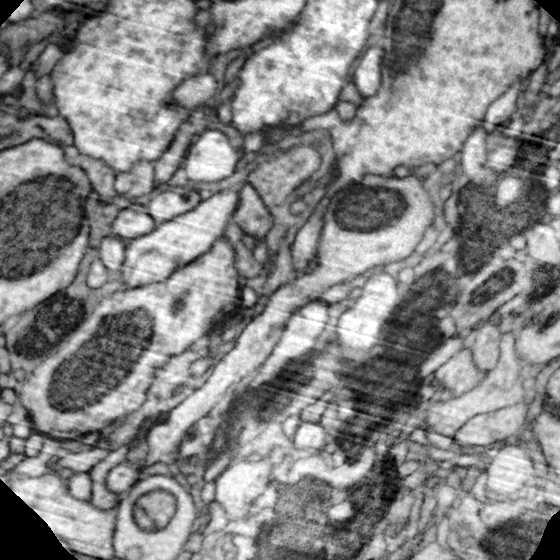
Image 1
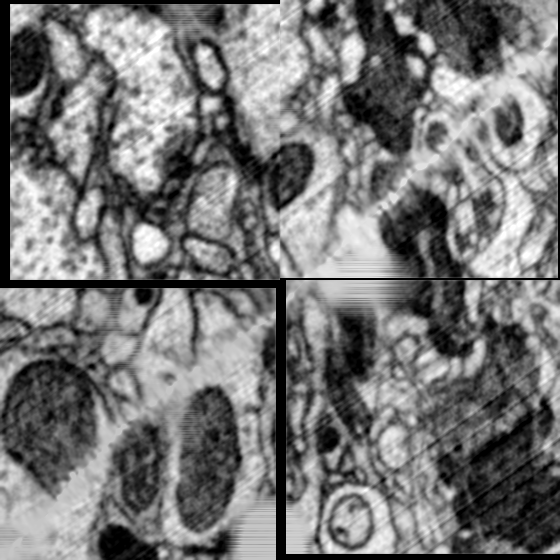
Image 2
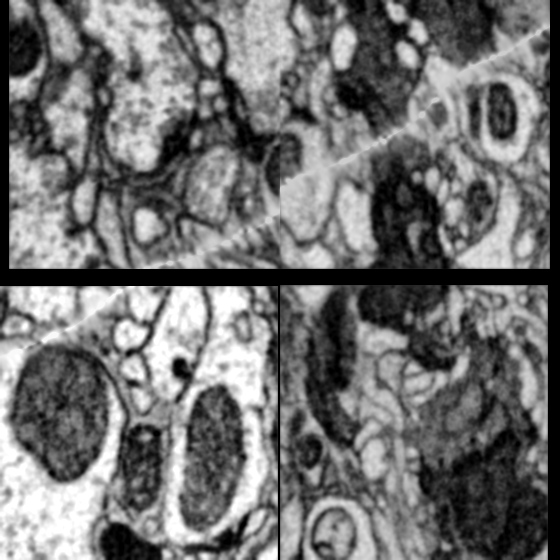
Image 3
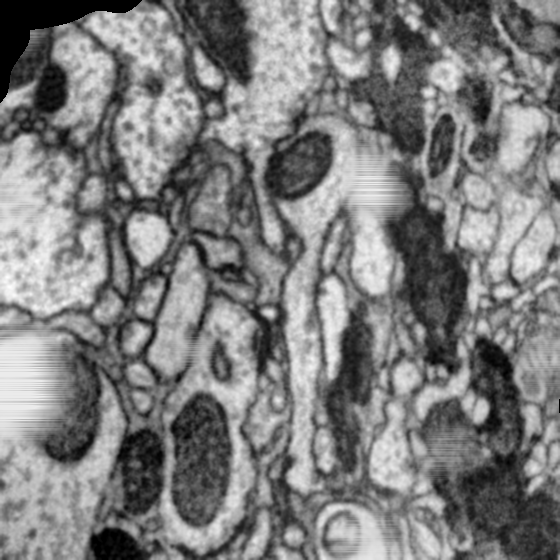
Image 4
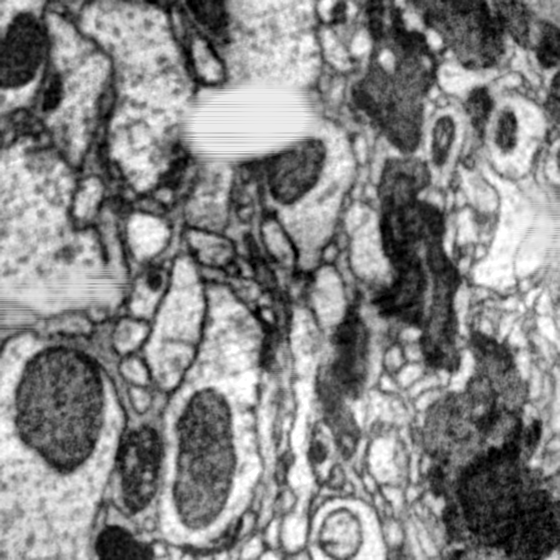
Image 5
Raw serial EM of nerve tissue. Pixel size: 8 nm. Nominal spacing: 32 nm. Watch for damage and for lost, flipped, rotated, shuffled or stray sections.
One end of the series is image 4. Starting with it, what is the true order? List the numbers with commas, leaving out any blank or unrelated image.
4, 1, 5, 2, 3

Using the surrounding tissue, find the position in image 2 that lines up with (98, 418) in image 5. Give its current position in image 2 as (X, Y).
(89, 433)

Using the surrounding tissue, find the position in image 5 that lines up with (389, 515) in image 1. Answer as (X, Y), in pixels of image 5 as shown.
(519, 381)

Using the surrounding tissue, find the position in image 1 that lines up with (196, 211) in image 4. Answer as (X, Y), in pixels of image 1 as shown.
(264, 172)

